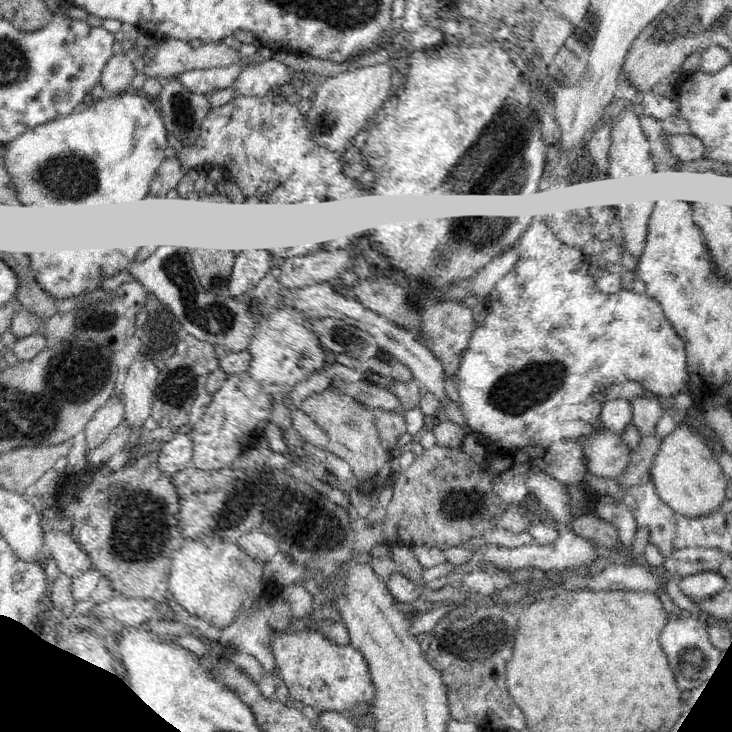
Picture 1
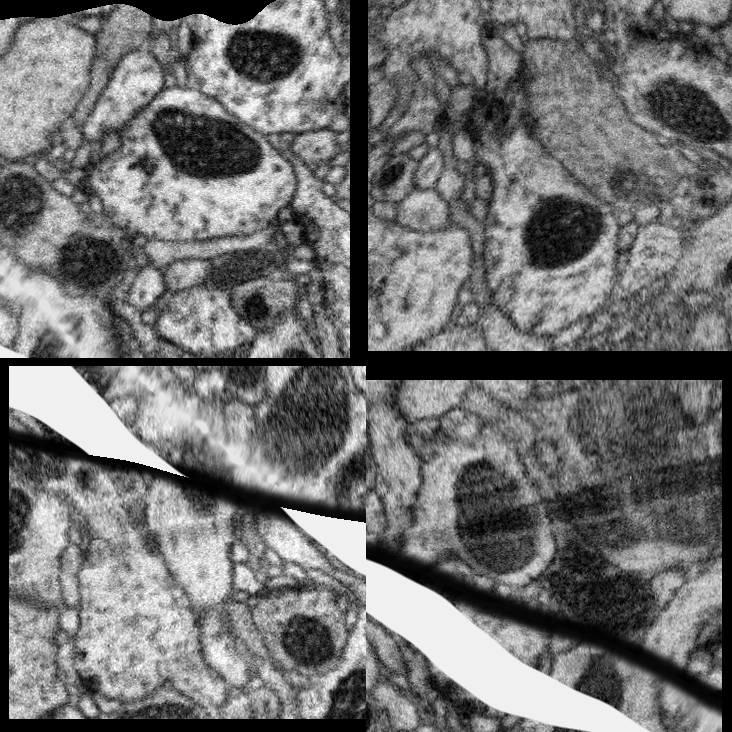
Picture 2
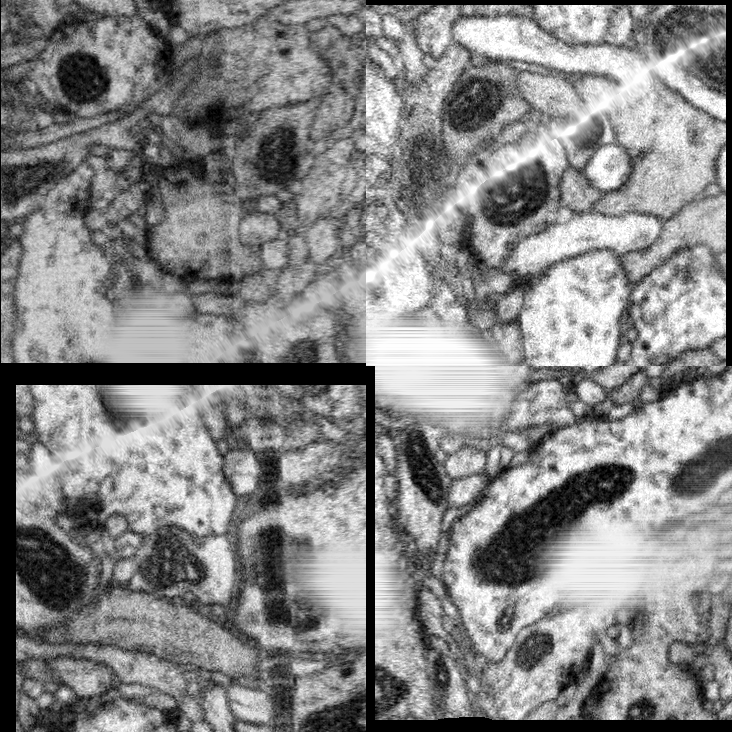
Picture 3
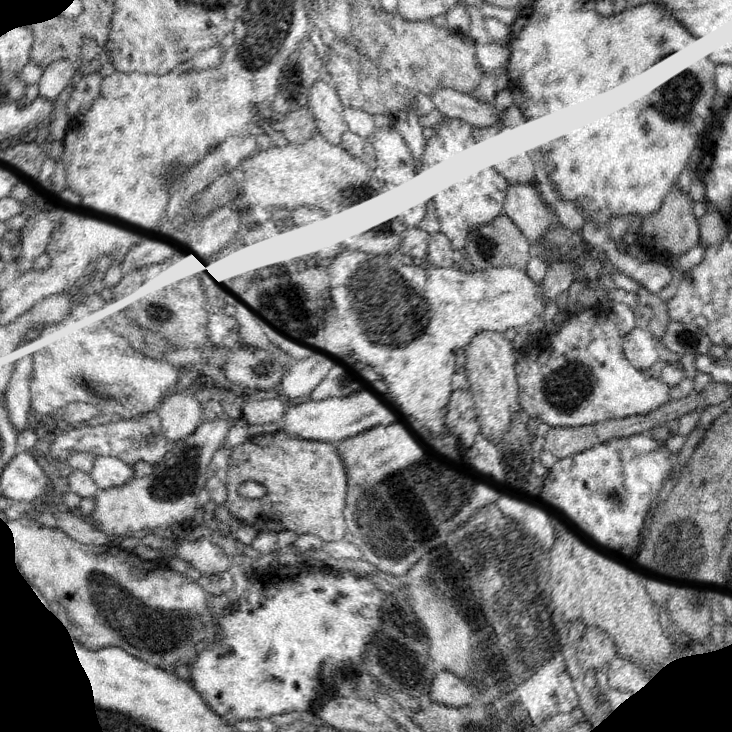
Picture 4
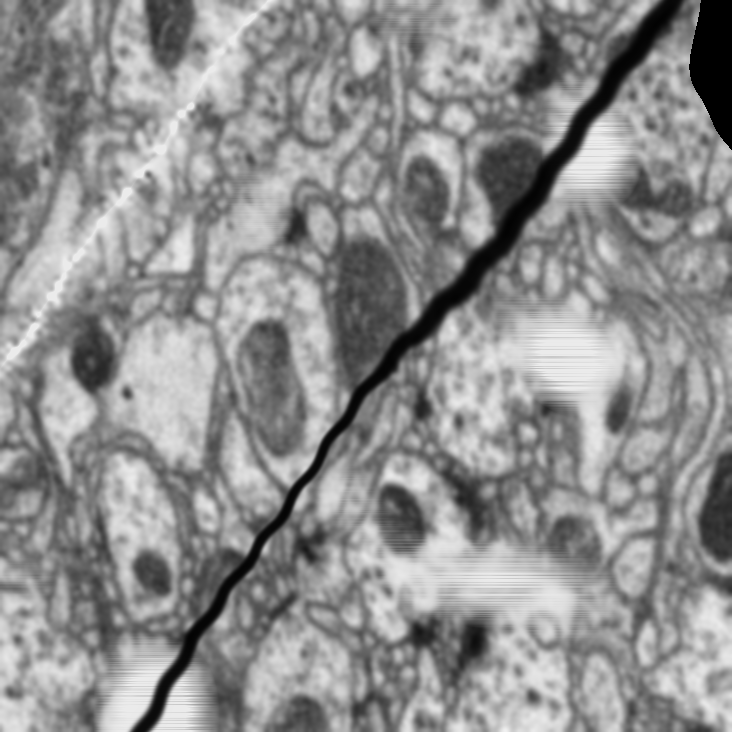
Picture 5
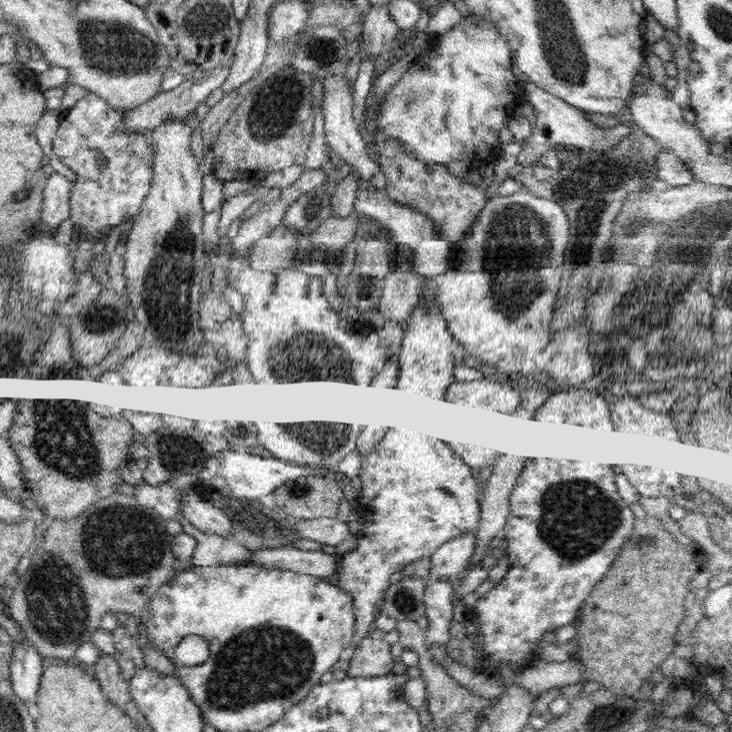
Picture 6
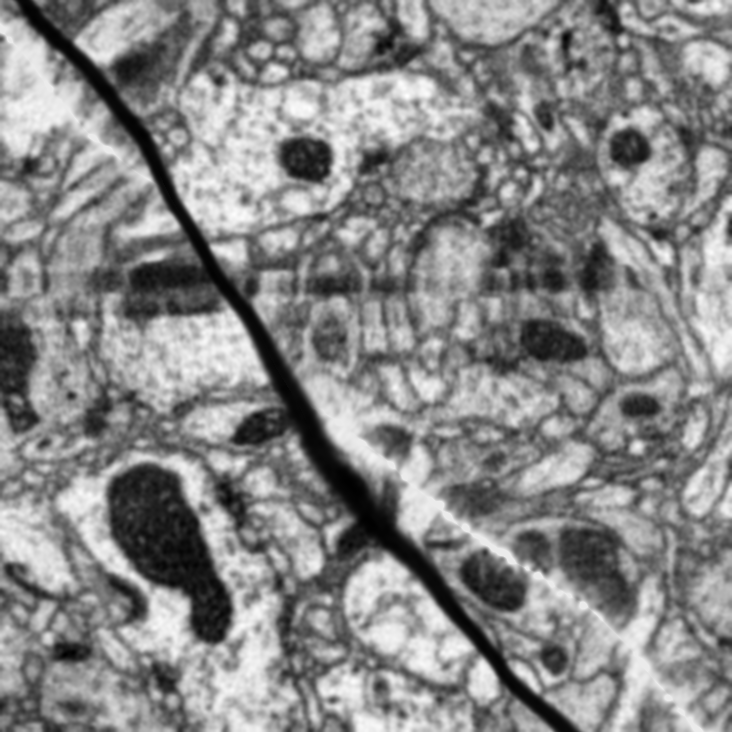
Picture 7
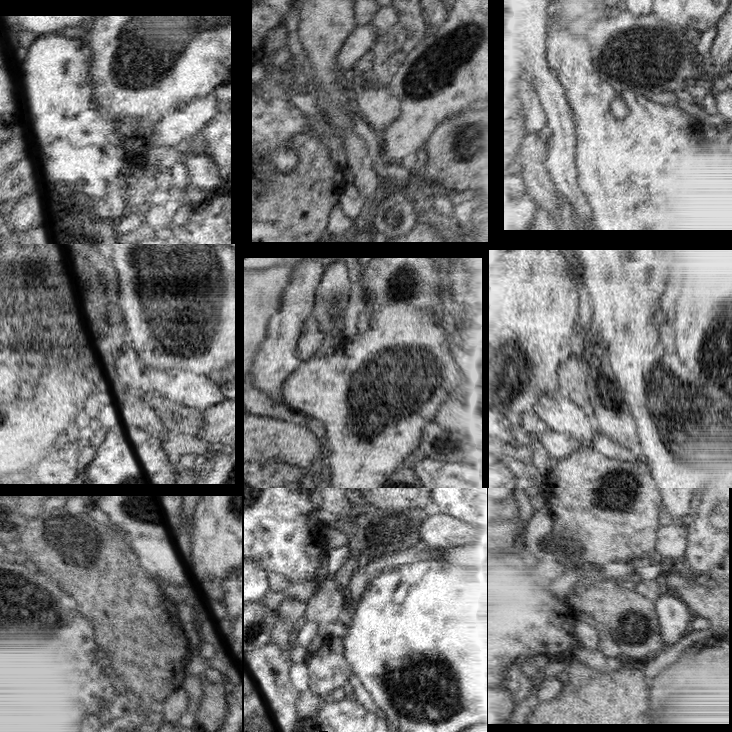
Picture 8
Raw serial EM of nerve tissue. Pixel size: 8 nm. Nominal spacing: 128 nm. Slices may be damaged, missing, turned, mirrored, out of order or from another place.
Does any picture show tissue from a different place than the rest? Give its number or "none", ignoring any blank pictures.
5

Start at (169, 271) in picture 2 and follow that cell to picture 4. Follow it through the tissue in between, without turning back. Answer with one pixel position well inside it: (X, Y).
(524, 206)

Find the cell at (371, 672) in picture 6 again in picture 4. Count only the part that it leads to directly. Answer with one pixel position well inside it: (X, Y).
(674, 225)

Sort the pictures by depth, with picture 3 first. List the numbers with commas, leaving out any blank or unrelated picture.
3, 7, 1, 6, 2, 8, 4

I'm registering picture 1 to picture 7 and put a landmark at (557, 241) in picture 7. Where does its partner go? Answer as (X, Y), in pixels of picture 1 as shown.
(326, 562)

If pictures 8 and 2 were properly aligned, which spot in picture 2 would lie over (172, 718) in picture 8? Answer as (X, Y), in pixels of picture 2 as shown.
(514, 27)

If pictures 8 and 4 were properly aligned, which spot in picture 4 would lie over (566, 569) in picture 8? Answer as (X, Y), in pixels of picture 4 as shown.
(480, 50)

